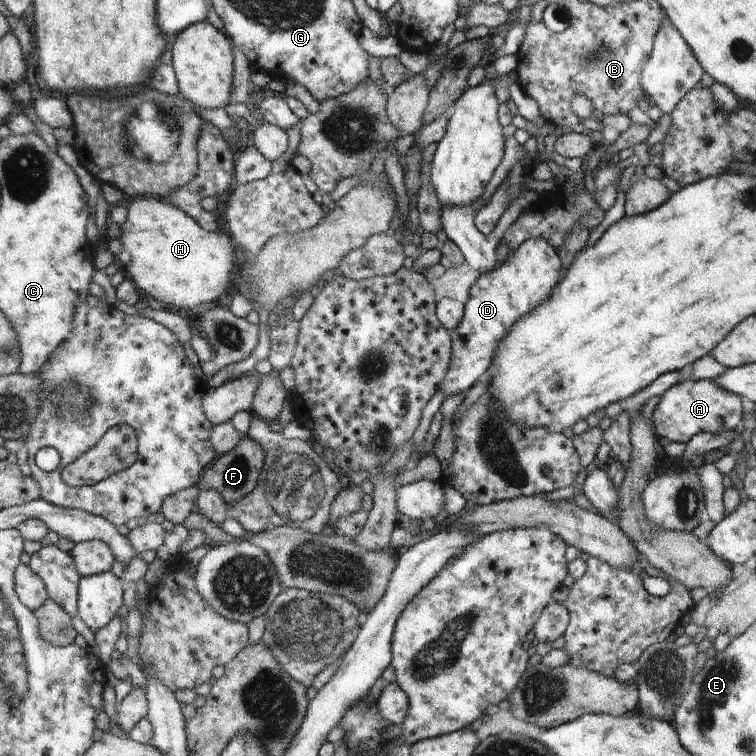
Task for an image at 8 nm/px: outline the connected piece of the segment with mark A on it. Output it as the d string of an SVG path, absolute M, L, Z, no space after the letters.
M692 379L672 385L661 397L652 414L652 424L658 438L668 438L670 442L687 442L699 433L729 434L742 420L742 400L740 396L723 389L710 379Z

